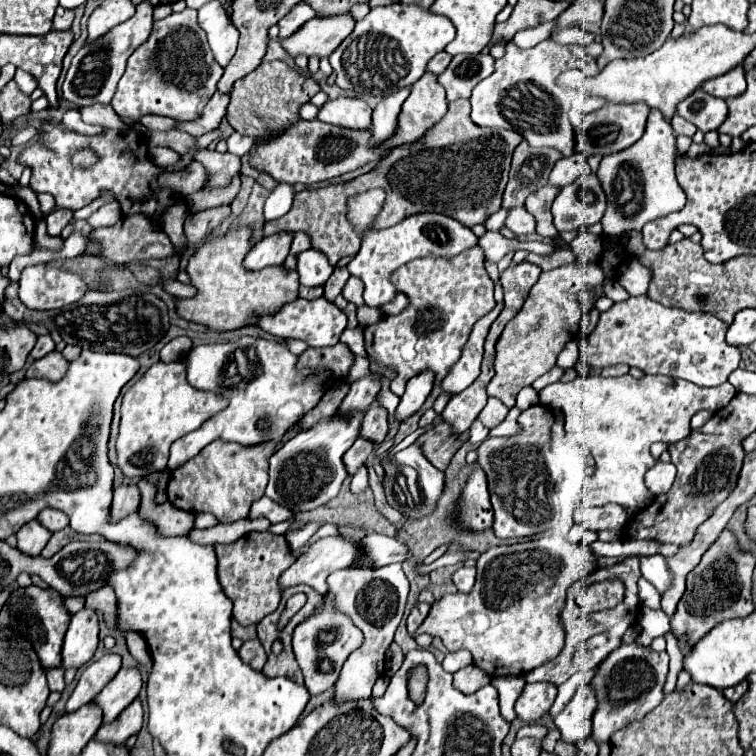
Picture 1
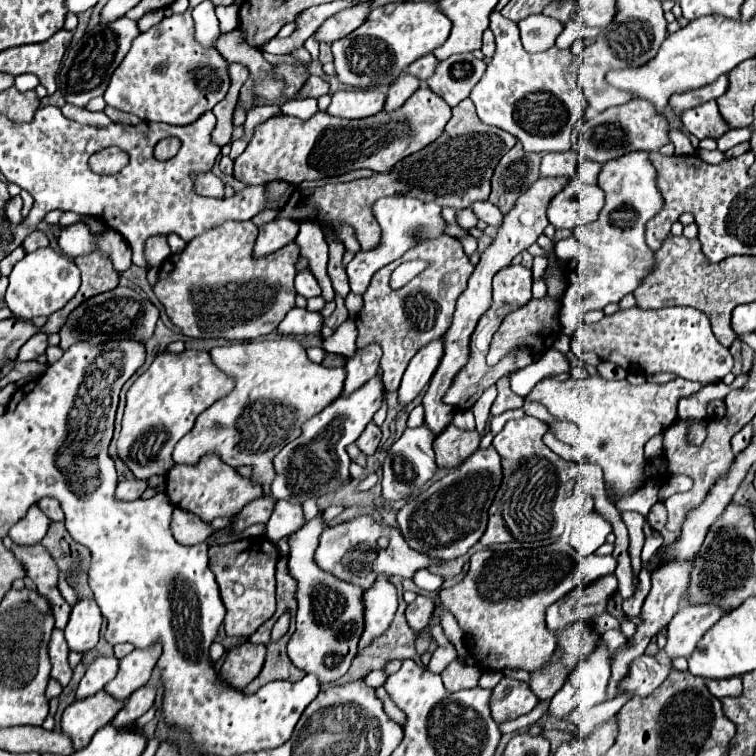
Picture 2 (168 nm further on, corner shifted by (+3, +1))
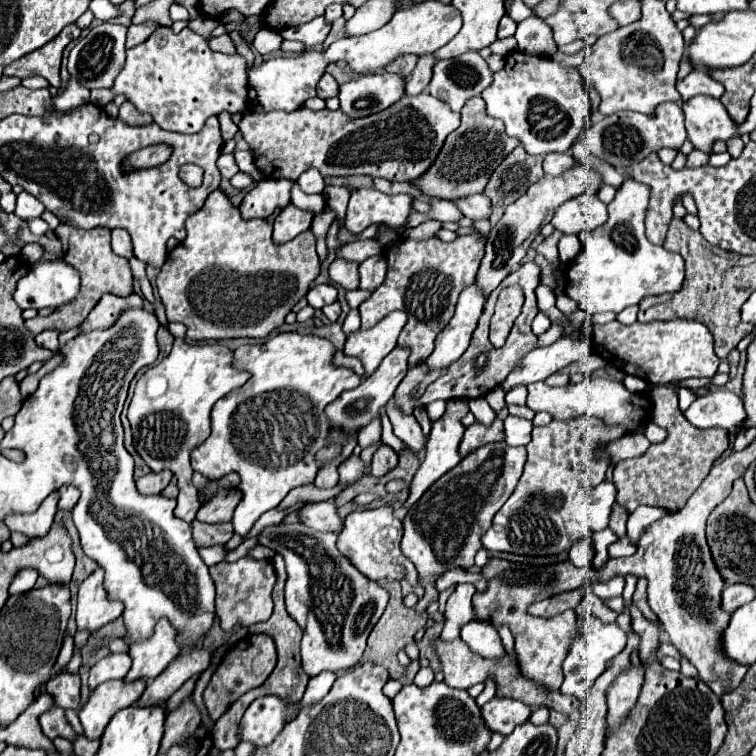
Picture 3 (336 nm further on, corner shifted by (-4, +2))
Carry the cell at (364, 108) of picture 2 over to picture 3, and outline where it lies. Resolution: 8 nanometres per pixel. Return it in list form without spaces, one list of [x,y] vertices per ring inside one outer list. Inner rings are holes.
[[[380,71],[360,75],[340,85],[340,109],[348,117],[368,117],[394,105],[404,95],[404,81],[400,75]]]

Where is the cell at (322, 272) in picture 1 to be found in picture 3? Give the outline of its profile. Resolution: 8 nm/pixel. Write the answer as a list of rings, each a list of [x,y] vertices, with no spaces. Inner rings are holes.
[[[314,285],[310,287],[306,299],[314,309],[322,309],[324,305],[336,301],[336,287],[334,285]]]

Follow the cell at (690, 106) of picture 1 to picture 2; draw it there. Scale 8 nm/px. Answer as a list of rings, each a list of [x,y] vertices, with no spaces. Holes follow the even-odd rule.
[[[705,102],[705,104],[699,104],[691,110],[685,110],[681,114],[681,122],[683,122],[685,130],[699,140],[719,138],[729,130],[727,122],[719,114],[717,102]]]

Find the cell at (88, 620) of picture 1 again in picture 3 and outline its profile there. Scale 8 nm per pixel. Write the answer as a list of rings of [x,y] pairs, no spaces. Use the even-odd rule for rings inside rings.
[[[96,569],[90,577],[84,579],[78,591],[78,611],[76,623],[80,631],[96,633],[106,623],[122,615],[122,605],[118,601],[108,601],[106,591],[102,589],[102,569]]]

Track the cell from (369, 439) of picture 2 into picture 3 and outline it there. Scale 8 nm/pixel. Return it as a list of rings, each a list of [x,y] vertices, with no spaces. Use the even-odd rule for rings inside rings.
[[[382,443],[382,445],[374,451],[374,455],[372,455],[370,473],[372,473],[372,475],[376,475],[376,477],[382,477],[384,473],[388,473],[388,471],[396,465],[396,461],[398,461],[396,451],[394,451],[390,445]]]

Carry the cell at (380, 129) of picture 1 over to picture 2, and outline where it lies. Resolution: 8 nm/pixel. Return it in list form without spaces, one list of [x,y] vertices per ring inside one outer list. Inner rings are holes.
[[[401,74],[389,86],[389,94],[387,94],[387,102],[385,102],[385,108],[383,110],[395,110],[395,108],[399,108],[419,86],[421,86],[421,80],[417,76]]]

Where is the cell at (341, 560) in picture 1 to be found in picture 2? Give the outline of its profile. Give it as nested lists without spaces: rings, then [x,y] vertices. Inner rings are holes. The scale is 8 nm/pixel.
[[[357,516],[353,520],[337,524],[333,528],[325,528],[321,542],[319,542],[319,548],[315,552],[315,560],[323,570],[335,574],[337,578],[341,578],[345,582],[351,582],[351,584],[357,584],[363,588],[371,586],[371,582],[375,582],[375,578],[379,574],[387,574],[387,578],[401,576],[401,578],[413,580],[417,570],[423,570],[429,566],[441,566],[441,562],[433,562],[427,556],[421,556],[421,554],[417,556],[407,546],[407,542],[403,542],[403,536],[399,534],[397,528],[385,526],[377,520],[373,520],[371,516]],[[379,530],[381,530],[381,536],[391,536],[391,544],[385,550],[381,550],[377,546]]]

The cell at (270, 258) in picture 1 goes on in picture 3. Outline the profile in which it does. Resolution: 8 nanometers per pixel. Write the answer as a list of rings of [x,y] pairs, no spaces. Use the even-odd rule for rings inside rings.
[[[294,205],[282,209],[274,221],[274,243],[286,243],[300,235],[302,231],[308,231],[312,217],[314,217],[312,213],[306,213]]]

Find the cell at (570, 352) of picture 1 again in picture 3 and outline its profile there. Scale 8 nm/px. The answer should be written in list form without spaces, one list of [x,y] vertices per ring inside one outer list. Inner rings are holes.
[[[518,385],[518,387],[512,387],[510,393],[506,393],[506,401],[508,403],[514,403],[514,405],[524,405],[526,403],[526,395],[528,395],[528,389],[526,385]]]

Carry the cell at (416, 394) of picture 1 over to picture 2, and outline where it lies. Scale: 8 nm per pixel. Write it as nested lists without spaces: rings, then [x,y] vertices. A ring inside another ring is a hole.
[[[437,338],[435,342],[429,342],[427,346],[423,346],[411,358],[411,362],[403,374],[401,386],[399,386],[399,404],[401,406],[409,404],[421,392],[421,388],[429,384],[429,380],[433,378],[439,362],[443,358],[443,346],[445,346],[445,340]]]

